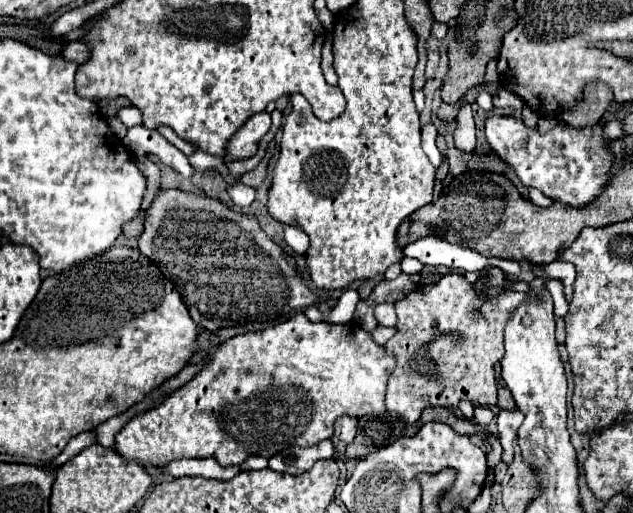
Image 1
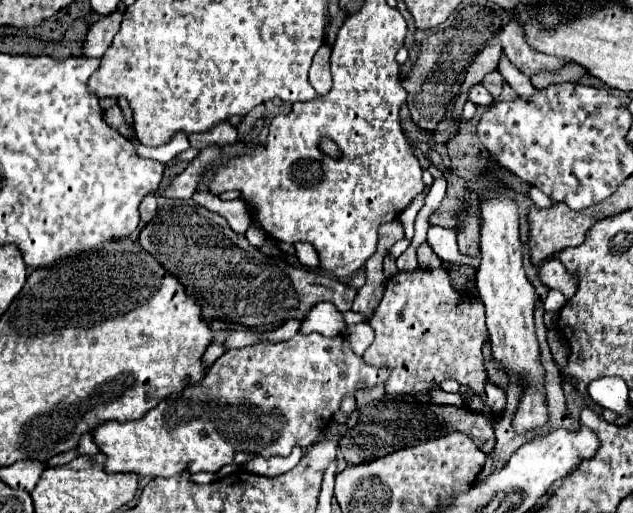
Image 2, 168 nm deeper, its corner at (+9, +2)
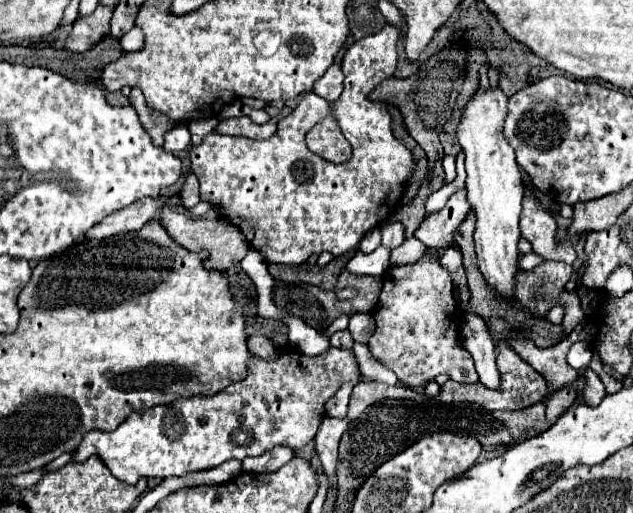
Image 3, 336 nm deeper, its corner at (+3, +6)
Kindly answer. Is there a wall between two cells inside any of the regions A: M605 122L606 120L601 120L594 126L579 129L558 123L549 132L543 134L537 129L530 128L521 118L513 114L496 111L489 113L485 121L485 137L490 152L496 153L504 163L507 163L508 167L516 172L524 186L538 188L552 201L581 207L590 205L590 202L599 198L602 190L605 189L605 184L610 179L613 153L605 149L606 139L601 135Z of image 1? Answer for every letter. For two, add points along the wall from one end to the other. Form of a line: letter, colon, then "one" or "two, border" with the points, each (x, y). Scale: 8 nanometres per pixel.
A: one

